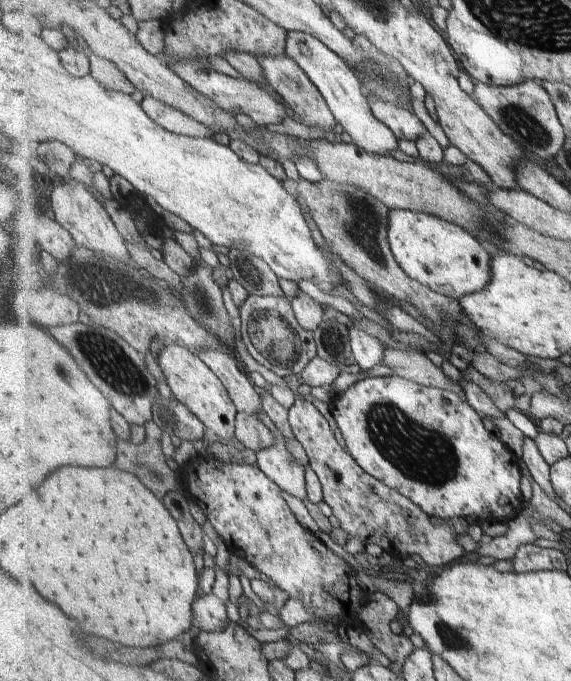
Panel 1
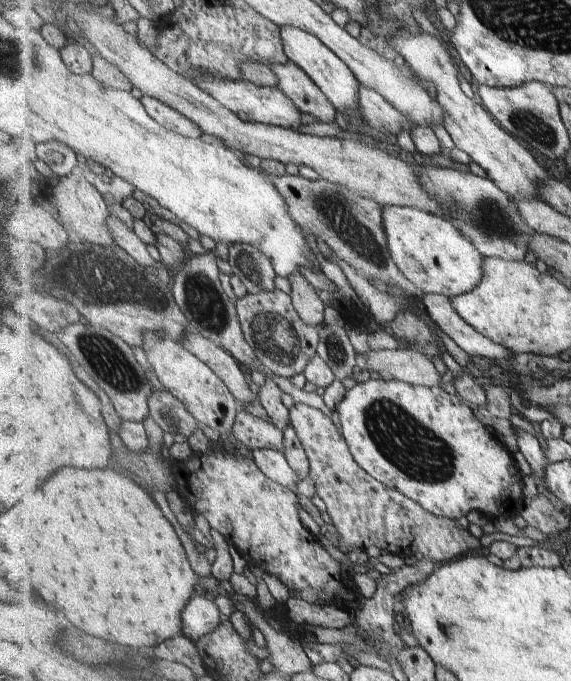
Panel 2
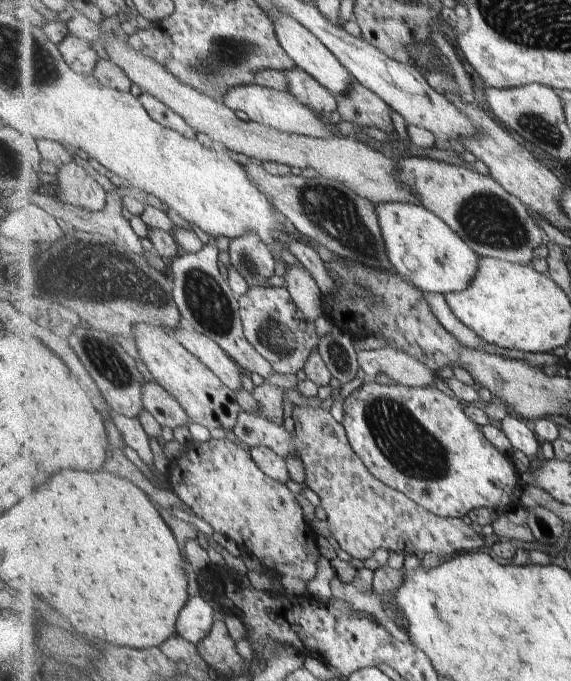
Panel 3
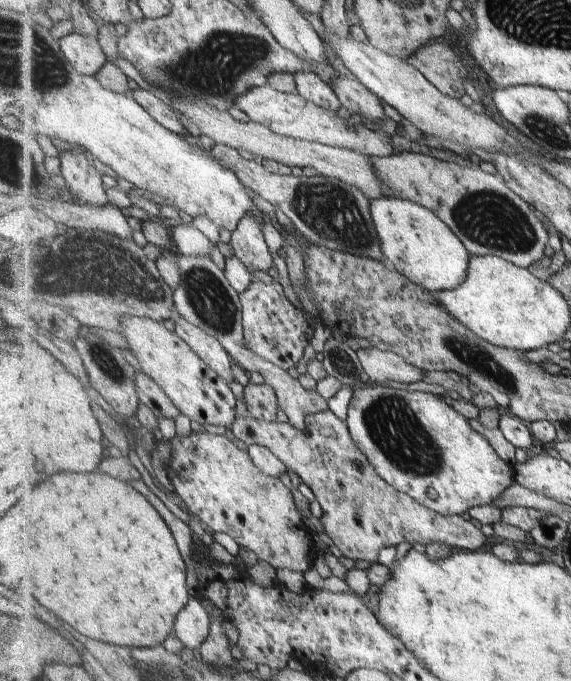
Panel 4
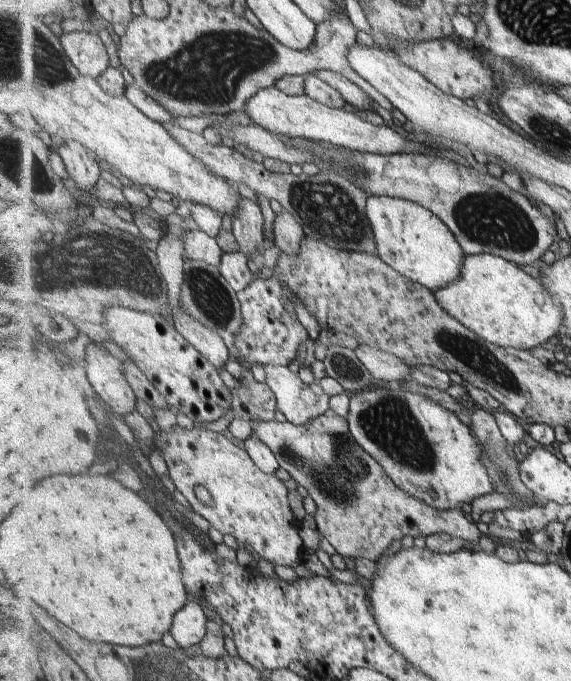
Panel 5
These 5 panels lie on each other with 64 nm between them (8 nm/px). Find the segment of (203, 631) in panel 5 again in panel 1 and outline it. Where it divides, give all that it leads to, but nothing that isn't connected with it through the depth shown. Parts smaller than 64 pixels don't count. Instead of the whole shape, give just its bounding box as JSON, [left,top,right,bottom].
[193,594,229,632]

